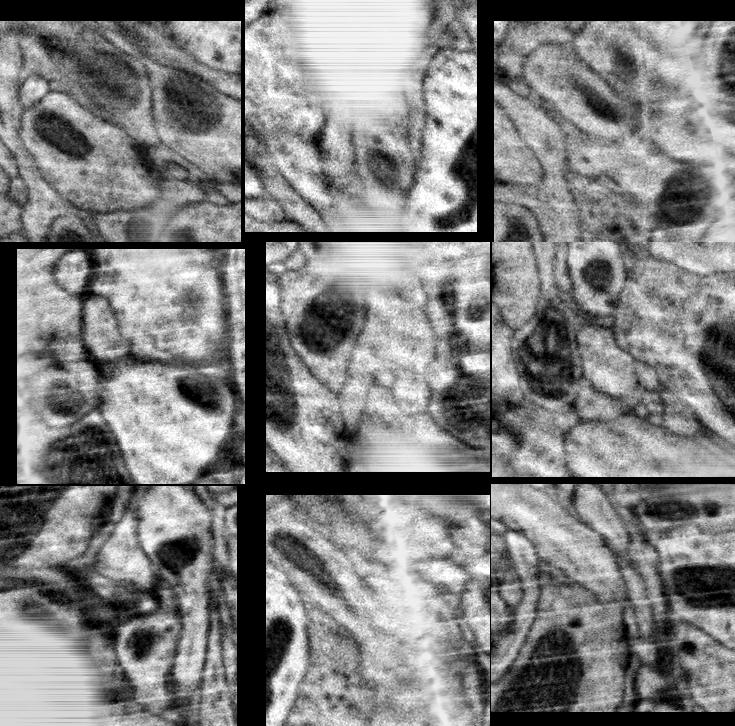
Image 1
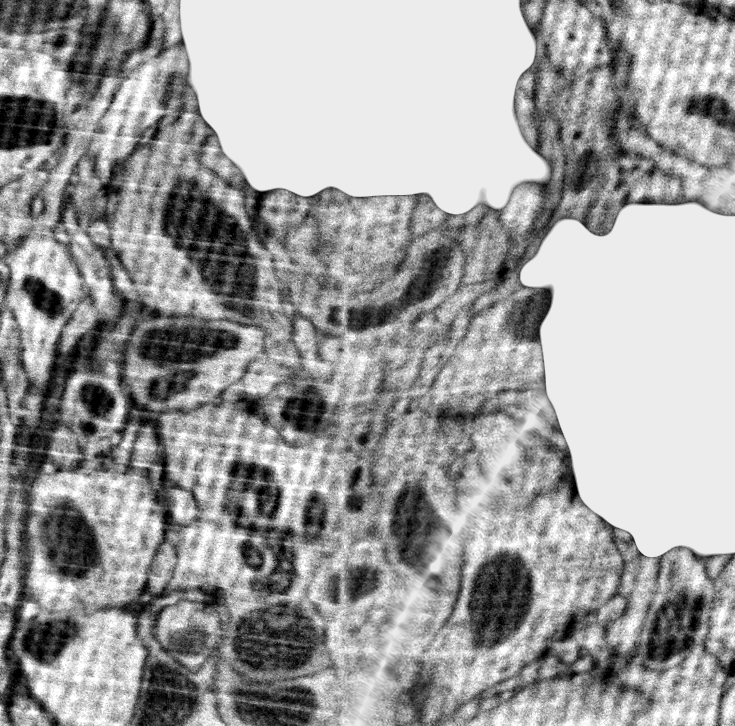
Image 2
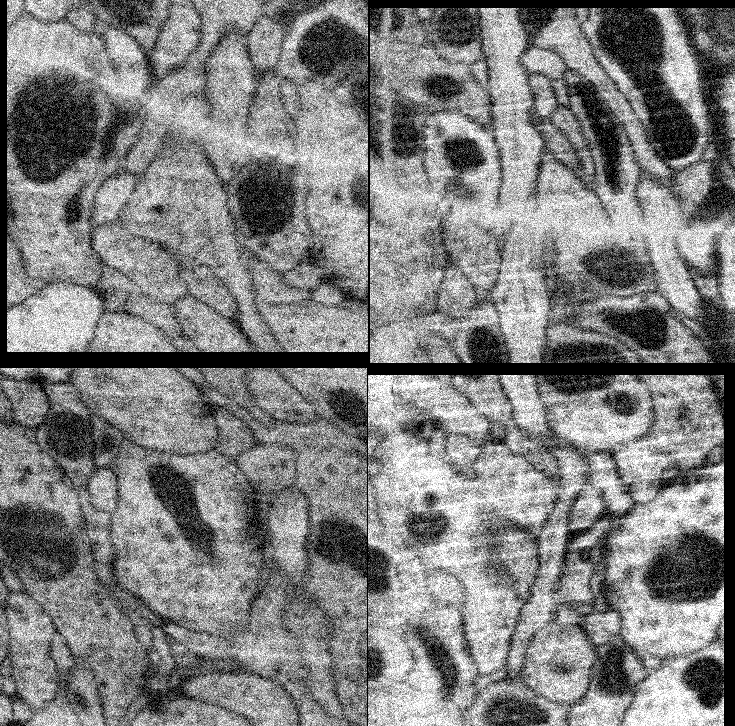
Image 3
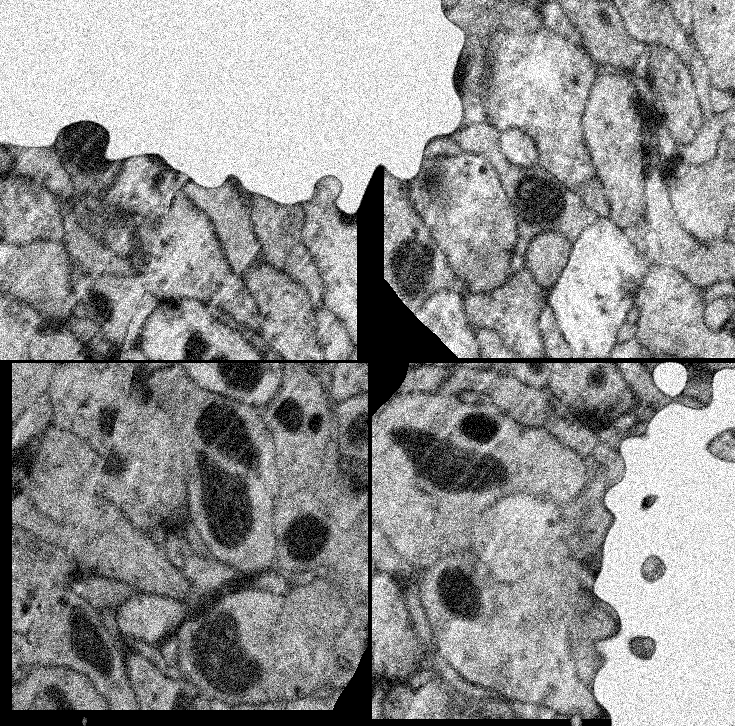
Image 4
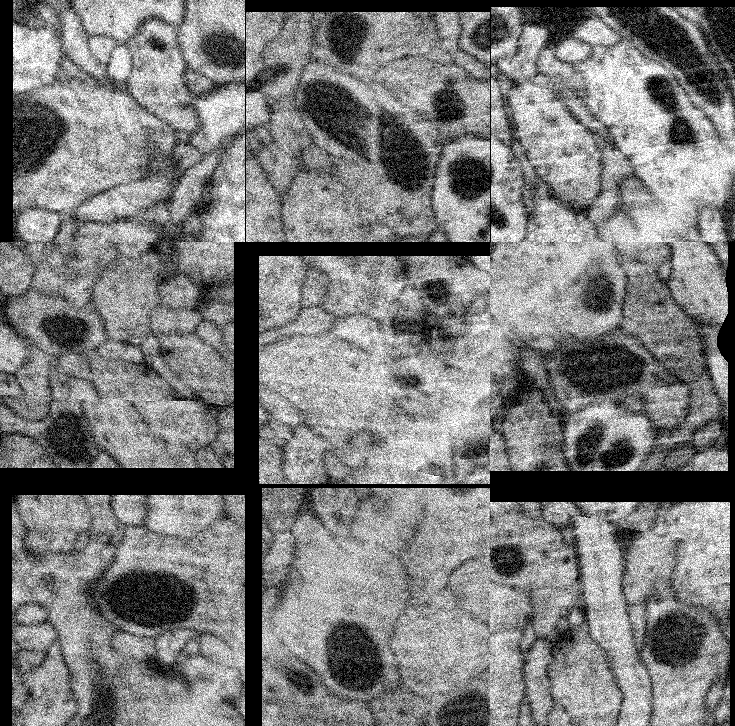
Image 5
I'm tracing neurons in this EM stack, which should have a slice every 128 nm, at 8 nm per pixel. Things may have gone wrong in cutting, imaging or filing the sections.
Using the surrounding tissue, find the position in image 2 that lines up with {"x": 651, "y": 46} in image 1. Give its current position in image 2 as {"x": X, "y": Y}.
{"x": 339, "y": 254}

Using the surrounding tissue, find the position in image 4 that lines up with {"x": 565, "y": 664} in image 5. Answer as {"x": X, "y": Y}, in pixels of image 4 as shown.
{"x": 588, "y": 401}

